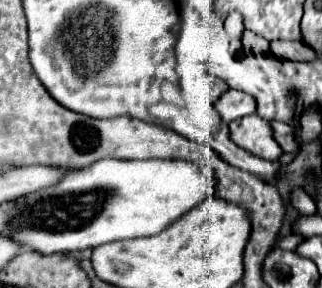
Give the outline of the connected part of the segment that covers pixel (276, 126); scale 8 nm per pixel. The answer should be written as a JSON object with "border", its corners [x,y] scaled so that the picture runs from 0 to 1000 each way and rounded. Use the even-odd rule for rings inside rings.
{"border":[[[842,424],[848,458],[854,458],[854,486],[873,500],[879,528],[922,528],[929,493],[910,472],[910,444],[879,431],[879,424]]]}

